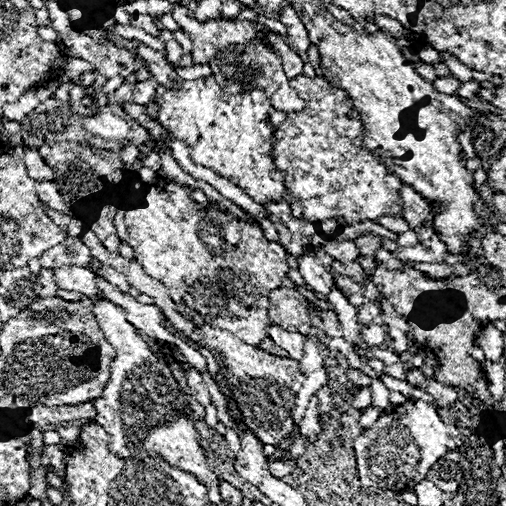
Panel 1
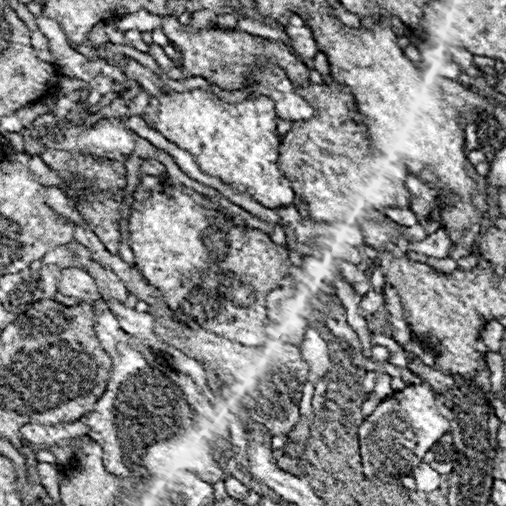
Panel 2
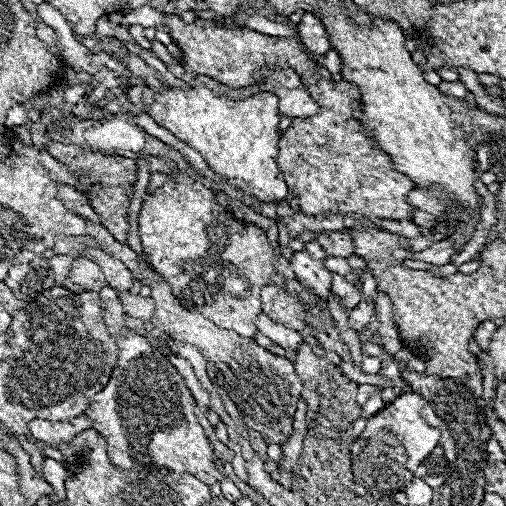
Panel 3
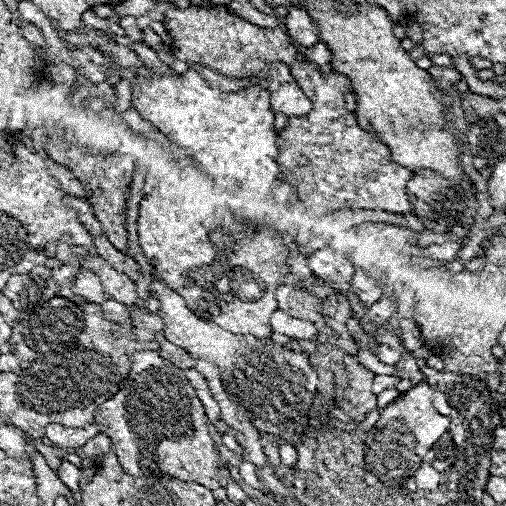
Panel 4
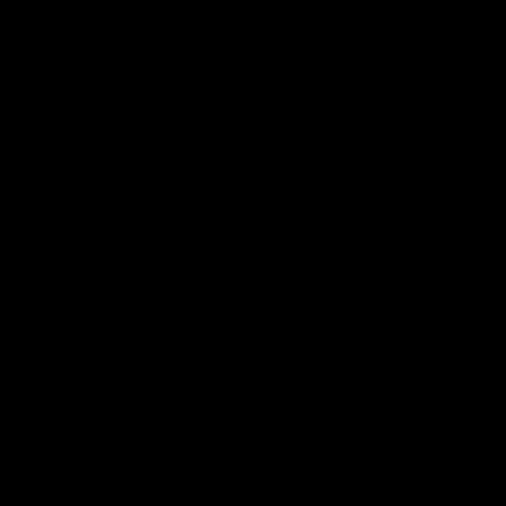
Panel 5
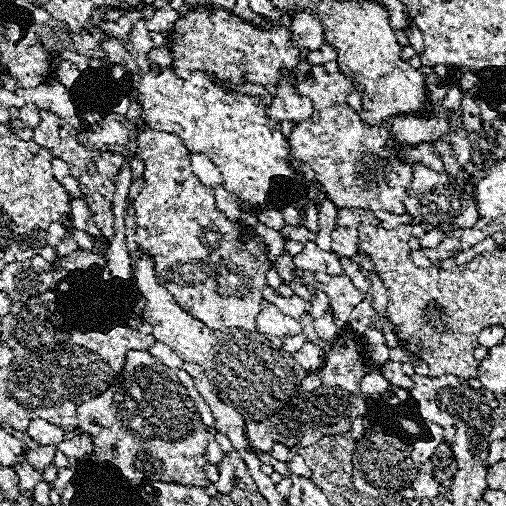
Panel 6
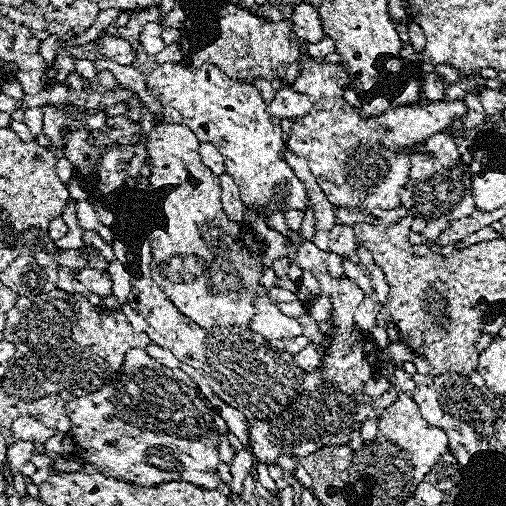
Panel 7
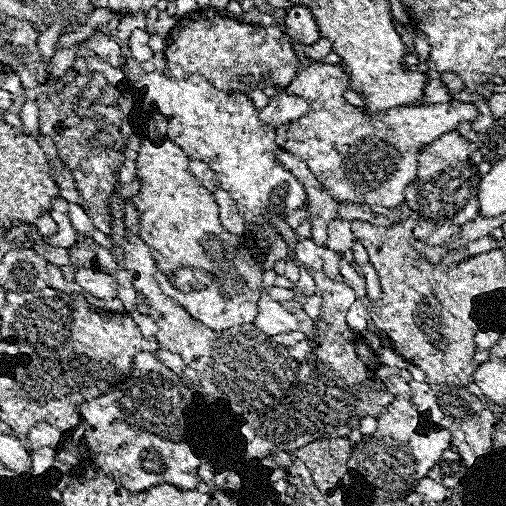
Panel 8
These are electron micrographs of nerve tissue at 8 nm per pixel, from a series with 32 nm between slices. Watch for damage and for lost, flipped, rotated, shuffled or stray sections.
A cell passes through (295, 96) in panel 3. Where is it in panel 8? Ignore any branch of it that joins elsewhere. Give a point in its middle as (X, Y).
(283, 111)

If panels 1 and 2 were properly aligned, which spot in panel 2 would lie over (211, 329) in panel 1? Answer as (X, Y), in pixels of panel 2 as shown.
(206, 334)

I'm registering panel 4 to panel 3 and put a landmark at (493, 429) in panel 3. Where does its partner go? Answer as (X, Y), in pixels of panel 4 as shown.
(504, 417)

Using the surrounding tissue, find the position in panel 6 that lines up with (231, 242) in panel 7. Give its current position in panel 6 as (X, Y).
(231, 246)

